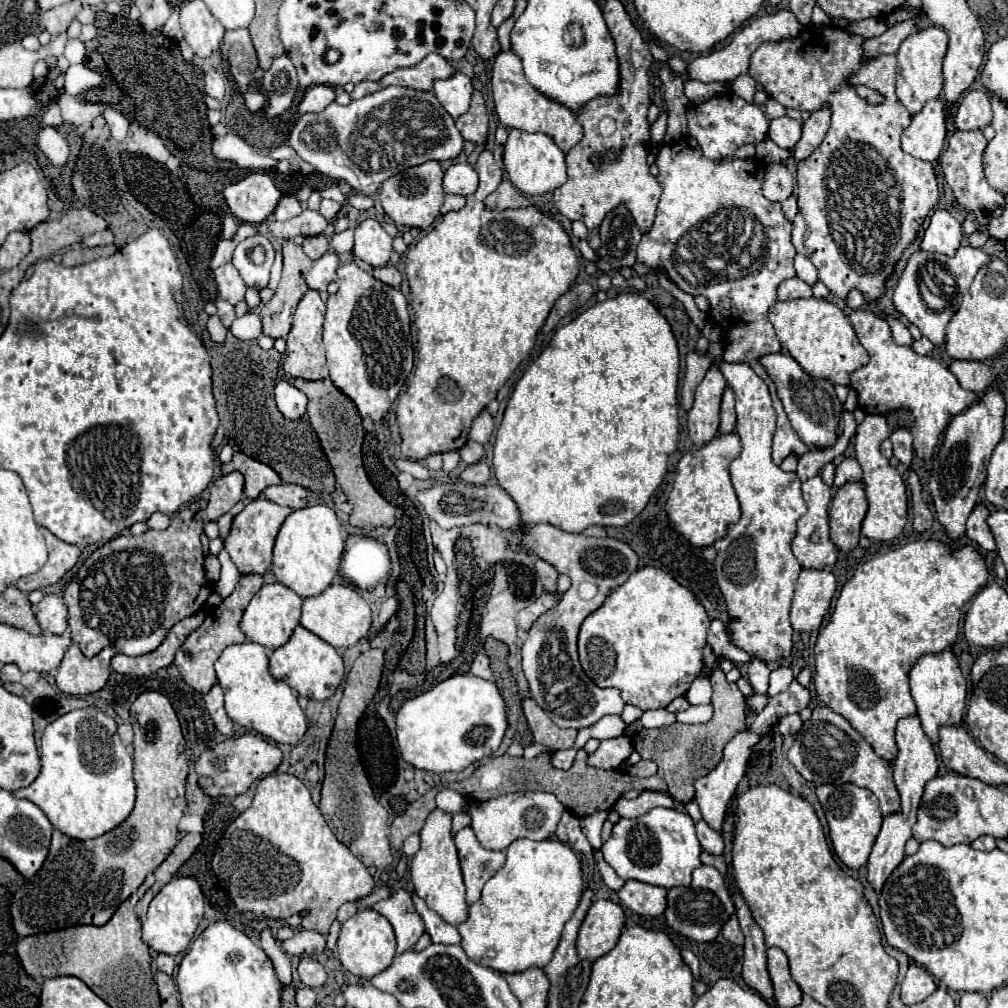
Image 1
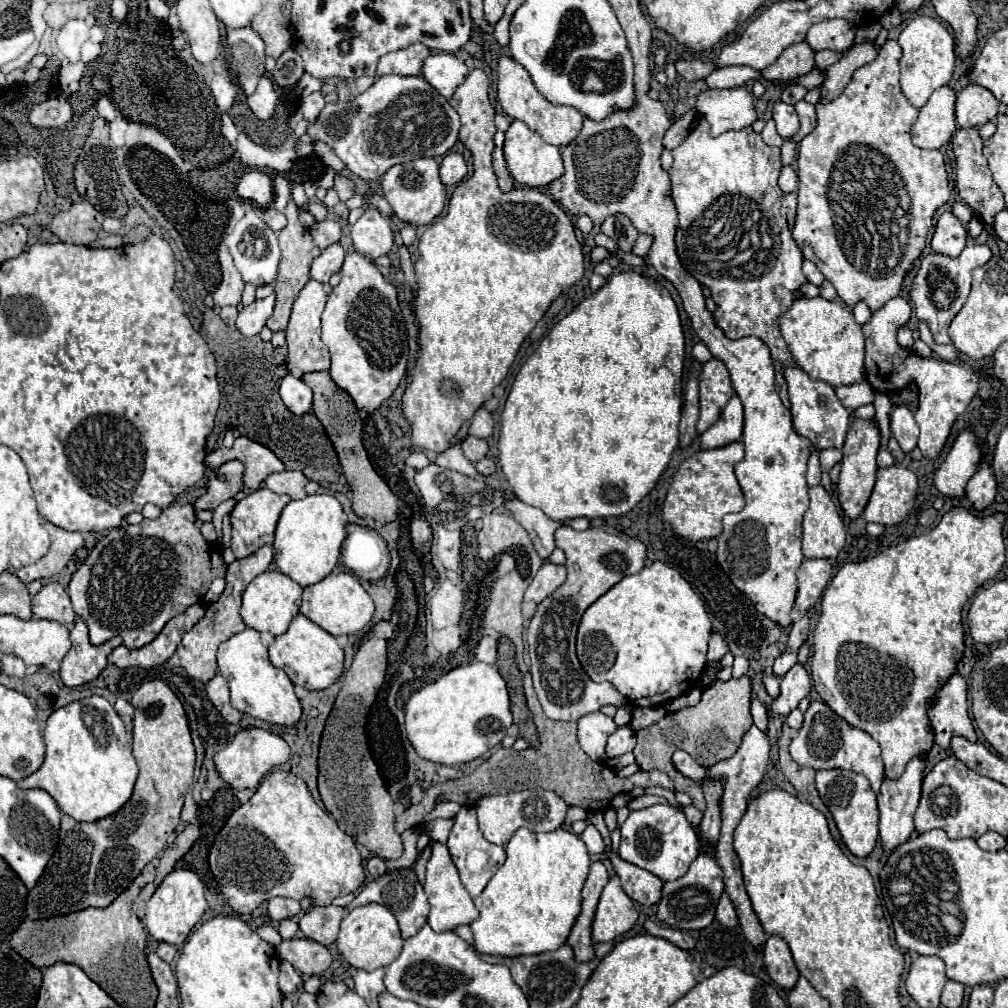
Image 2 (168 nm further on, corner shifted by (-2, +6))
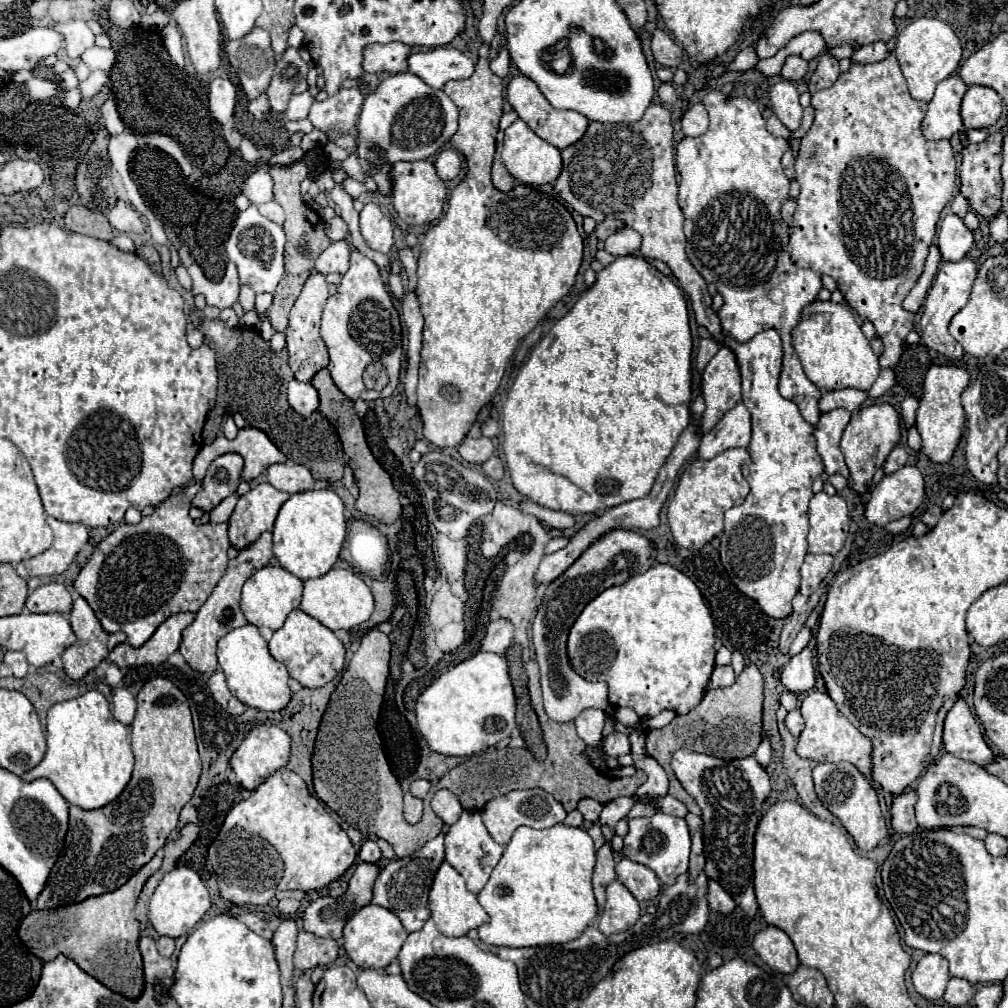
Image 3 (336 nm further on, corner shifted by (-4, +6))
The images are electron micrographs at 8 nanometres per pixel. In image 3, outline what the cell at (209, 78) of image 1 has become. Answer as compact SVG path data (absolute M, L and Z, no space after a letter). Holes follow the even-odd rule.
M216 78L210 84L210 112L212 116L226 128L234 124L234 102L236 102L236 86L228 78Z

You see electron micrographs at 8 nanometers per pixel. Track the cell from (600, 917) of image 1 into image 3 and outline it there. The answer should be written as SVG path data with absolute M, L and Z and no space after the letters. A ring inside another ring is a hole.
M614 880L606 888L606 906L600 914L598 928L604 936L612 936L616 932L624 932L636 924L640 918L638 900L630 894L630 890L620 882Z

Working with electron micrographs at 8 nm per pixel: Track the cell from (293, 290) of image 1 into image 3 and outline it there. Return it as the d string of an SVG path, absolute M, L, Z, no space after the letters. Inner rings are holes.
M294 162L290 166L270 166L270 174L274 178L274 200L284 208L286 212L286 222L280 228L286 232L286 250L284 250L284 262L286 262L286 272L276 288L276 292L267 292L272 294L272 306L268 308L266 316L270 318L272 328L276 332L284 332L288 326L288 312L292 308L292 304L296 302L296 296L300 296L302 286L306 282L306 278L312 274L314 262L320 256L320 252L324 248L330 246L330 240L324 234L324 224L318 218L318 214L308 208L302 202L302 194L300 194L300 182L306 178L308 168L304 166L304 162Z

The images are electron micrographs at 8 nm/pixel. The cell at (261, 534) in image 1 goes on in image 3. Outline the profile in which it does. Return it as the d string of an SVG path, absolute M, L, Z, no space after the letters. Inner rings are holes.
M258 484L248 494L240 496L228 520L230 544L236 550L244 550L256 542L262 532L272 532L274 520L288 498L288 492L276 490L272 484Z

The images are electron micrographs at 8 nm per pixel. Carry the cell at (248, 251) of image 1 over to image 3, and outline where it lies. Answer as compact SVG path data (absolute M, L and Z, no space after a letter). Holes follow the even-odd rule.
M254 204L248 210L240 212L226 240L226 254L236 264L242 284L248 284L256 292L274 292L284 274L282 252L284 252L284 230L278 224L264 218Z

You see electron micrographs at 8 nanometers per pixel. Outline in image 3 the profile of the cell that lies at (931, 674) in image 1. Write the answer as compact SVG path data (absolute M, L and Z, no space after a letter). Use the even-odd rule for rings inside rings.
M958 698L954 702L952 710L944 720L944 748L956 758L980 766L994 760L994 752L984 742L980 724L976 722L976 716L970 712L964 698Z

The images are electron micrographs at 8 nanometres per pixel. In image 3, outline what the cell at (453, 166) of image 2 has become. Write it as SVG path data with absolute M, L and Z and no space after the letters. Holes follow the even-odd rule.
M448 148L448 150L442 150L438 154L438 160L434 162L436 170L438 170L438 176L448 182L448 180L454 180L462 168L462 162L460 162L460 156L456 150Z

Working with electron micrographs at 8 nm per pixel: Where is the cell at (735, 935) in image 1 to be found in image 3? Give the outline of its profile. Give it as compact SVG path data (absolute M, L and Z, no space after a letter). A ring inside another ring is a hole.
M710 880L710 884L708 884L708 902L710 902L710 910L714 910L718 914L730 914L736 908L734 900L714 880Z

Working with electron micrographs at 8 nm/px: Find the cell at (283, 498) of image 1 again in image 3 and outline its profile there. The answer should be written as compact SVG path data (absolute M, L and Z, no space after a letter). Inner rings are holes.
M284 462L284 464L272 464L266 470L268 482L282 492L288 494L298 494L298 492L306 492L312 490L314 486L314 478L310 474L308 468L294 464L294 462Z

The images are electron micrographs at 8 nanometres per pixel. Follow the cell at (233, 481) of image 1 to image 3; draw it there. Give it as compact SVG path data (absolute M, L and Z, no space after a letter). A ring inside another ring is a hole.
M224 454L216 458L202 482L202 490L194 496L192 504L204 512L210 512L216 508L224 498L236 492L240 484L240 472L242 472L244 460L240 454Z

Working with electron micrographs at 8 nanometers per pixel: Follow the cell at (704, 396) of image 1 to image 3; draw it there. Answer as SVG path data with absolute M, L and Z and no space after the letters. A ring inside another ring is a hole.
M720 348L702 374L702 394L706 410L702 414L702 432L710 432L716 422L740 402L740 372L730 348Z

